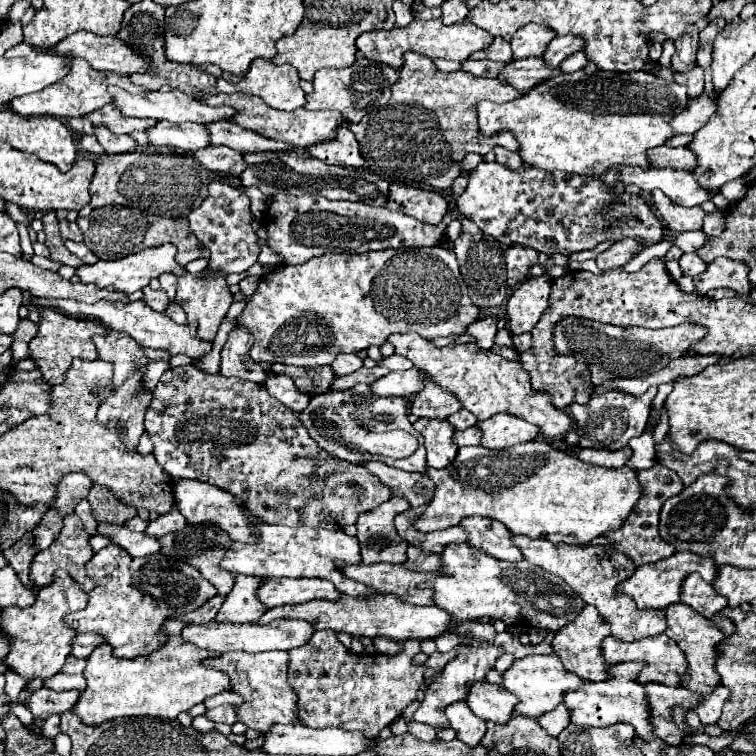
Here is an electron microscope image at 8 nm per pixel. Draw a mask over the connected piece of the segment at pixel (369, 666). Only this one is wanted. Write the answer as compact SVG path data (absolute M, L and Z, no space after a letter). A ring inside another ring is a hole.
M315 632L303 648L287 652L289 684L295 688L299 698L297 722L309 728L359 730L367 738L377 738L385 726L403 714L423 686L423 674L427 668L413 664L413 656L417 652L419 640L405 640L403 652L395 656L353 654L337 640L335 632Z

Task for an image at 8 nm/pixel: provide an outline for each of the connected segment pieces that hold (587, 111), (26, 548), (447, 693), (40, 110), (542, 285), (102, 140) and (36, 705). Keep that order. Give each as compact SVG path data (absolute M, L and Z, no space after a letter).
M577 70L573 74L559 72L551 80L539 82L535 88L523 92L519 98L495 104L495 102L479 102L477 104L477 118L479 118L479 134L481 136L495 136L499 132L511 132L519 142L519 156L525 164L533 168L543 168L547 172L563 170L571 174L587 174L599 176L613 164L625 166L643 166L647 168L647 148L661 146L667 138L673 136L669 120L685 110L687 106L687 88L679 86L677 82L665 82L659 76L653 76L645 70L615 74L615 72L595 72L585 74Z
M27 532L27 536L23 536L15 546L11 546L7 552L3 552L3 556L7 558L9 566L17 572L19 580L23 582L25 588L33 588L35 584L31 584L29 580L29 564L35 556L35 550L33 550L33 536Z
M479 646L479 648L469 648L469 650L463 650L461 654L457 654L441 672L441 676L437 678L435 684L427 686L425 690L425 696L423 696L423 702L419 706L419 710L413 714L413 720L415 722L423 722L423 724L429 724L433 728L441 728L441 726L449 726L443 710L453 704L453 702L459 702L459 700L465 700L465 694L467 694L467 686L471 682L479 682L485 678L485 672L489 668L493 668L495 660L503 654L501 648L493 648L493 646Z
M75 58L71 62L71 72L67 72L63 80L57 80L55 84L51 84L51 88L43 88L27 96L17 96L15 100L9 100L7 106L21 116L43 116L45 114L45 116L55 116L55 118L83 117L105 104L111 104L111 94L107 92L107 86L121 86L123 90L133 92L133 94L143 92L143 88L131 84L127 76L95 70L85 60Z
M539 276L529 278L519 284L513 296L507 302L507 318L511 334L531 332L531 328L539 322L543 310L547 308L551 278Z
M97 126L95 128L95 136L97 136L99 144L105 148L105 154L109 154L109 156L137 150L137 142L131 136L117 136L117 134L109 132L103 126Z
M39 688L23 704L25 704L25 708L31 710L35 722L43 722L51 714L63 714L63 712L71 710L73 704L77 702L77 698L79 698L77 690L55 692L55 690L49 690L49 688Z

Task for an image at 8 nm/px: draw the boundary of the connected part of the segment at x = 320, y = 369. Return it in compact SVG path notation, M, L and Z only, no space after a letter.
M273 364L273 374L283 374L293 378L295 386L305 394L323 394L329 390L335 374L329 366L317 366L317 368L297 368L297 366L283 366Z

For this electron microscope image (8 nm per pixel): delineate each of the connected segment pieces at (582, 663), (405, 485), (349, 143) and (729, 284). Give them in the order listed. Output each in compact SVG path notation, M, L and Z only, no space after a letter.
M585 606L583 612L567 626L563 626L559 632L555 632L553 636L553 654L557 654L561 660L563 660L563 666L569 670L569 672L575 672L579 678L583 680L605 680L607 674L607 664L603 662L603 656L601 656L601 640L607 638L611 634L611 628L609 624L597 614L595 606Z
M365 462L361 464L371 474L375 474L395 496L403 496L409 500L413 508L427 504L431 500L435 484L425 474L411 474L393 466L387 466L383 462Z
M339 126L335 140L327 140L327 144L313 144L307 152L325 164L339 164L347 168L361 168L363 158L359 154L359 144L353 132L347 126Z
M715 258L711 264L707 264L707 270L701 272L701 276L695 276L695 288L697 294L707 294L713 288L733 288L739 294L749 294L749 278L747 278L747 264L731 260L731 258Z

